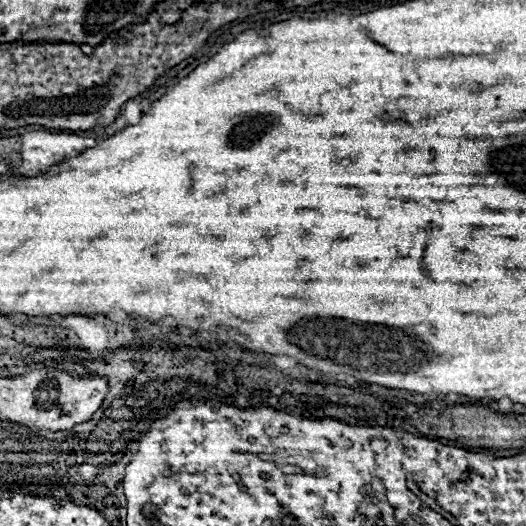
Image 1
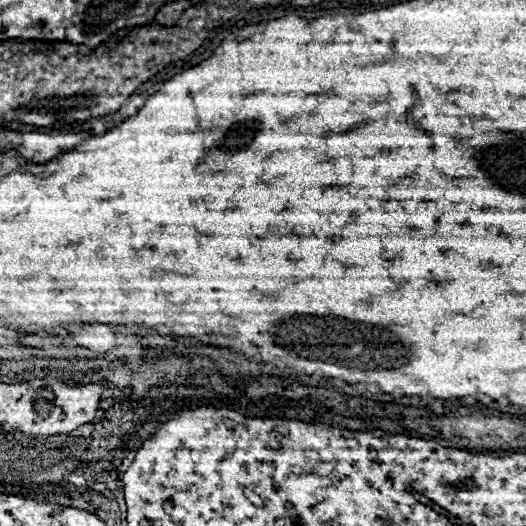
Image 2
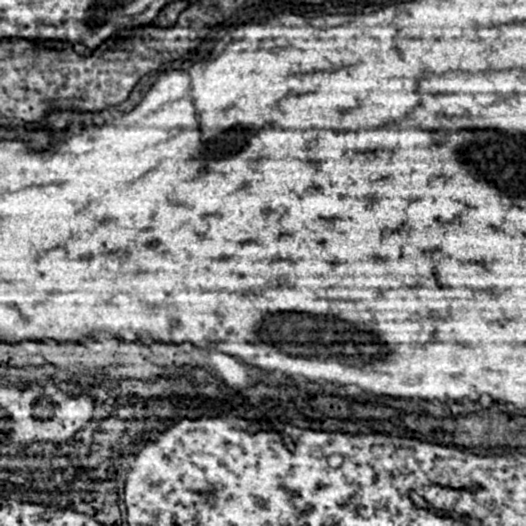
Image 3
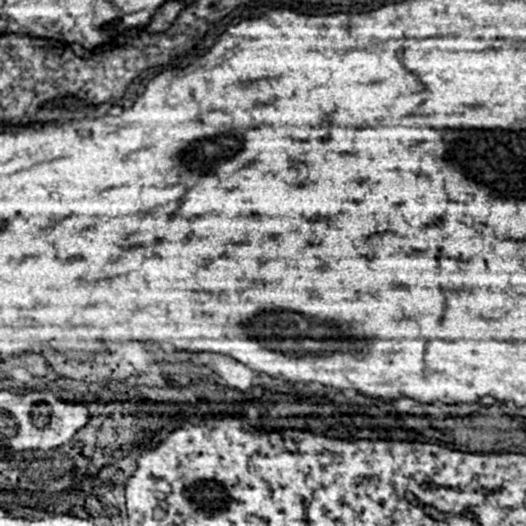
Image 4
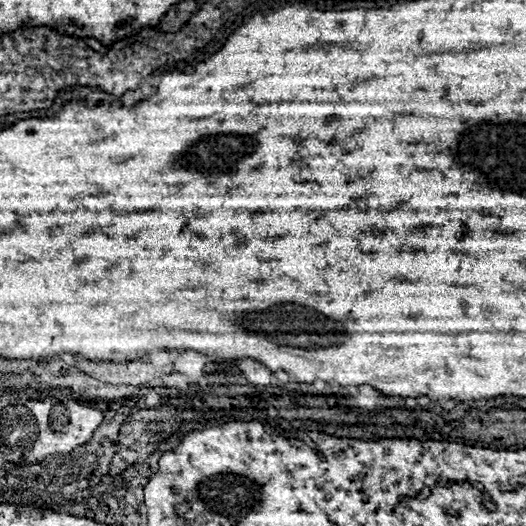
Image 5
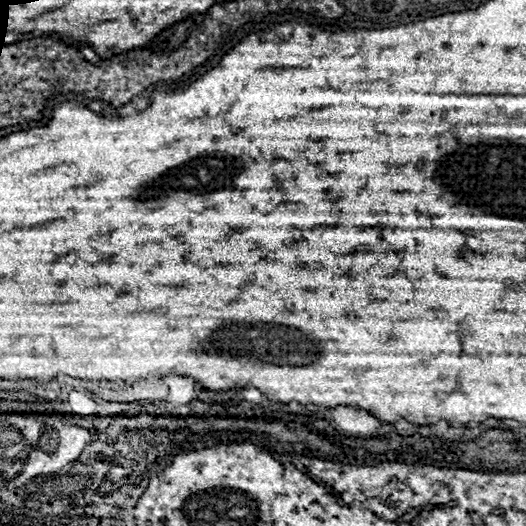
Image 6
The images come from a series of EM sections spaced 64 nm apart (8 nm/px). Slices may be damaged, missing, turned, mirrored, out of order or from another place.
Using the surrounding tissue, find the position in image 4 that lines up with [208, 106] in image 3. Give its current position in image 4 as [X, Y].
[208, 106]

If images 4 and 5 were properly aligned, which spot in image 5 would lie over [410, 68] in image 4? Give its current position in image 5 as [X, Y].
[427, 64]

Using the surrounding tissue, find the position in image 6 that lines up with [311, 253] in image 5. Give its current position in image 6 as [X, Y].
[304, 273]

